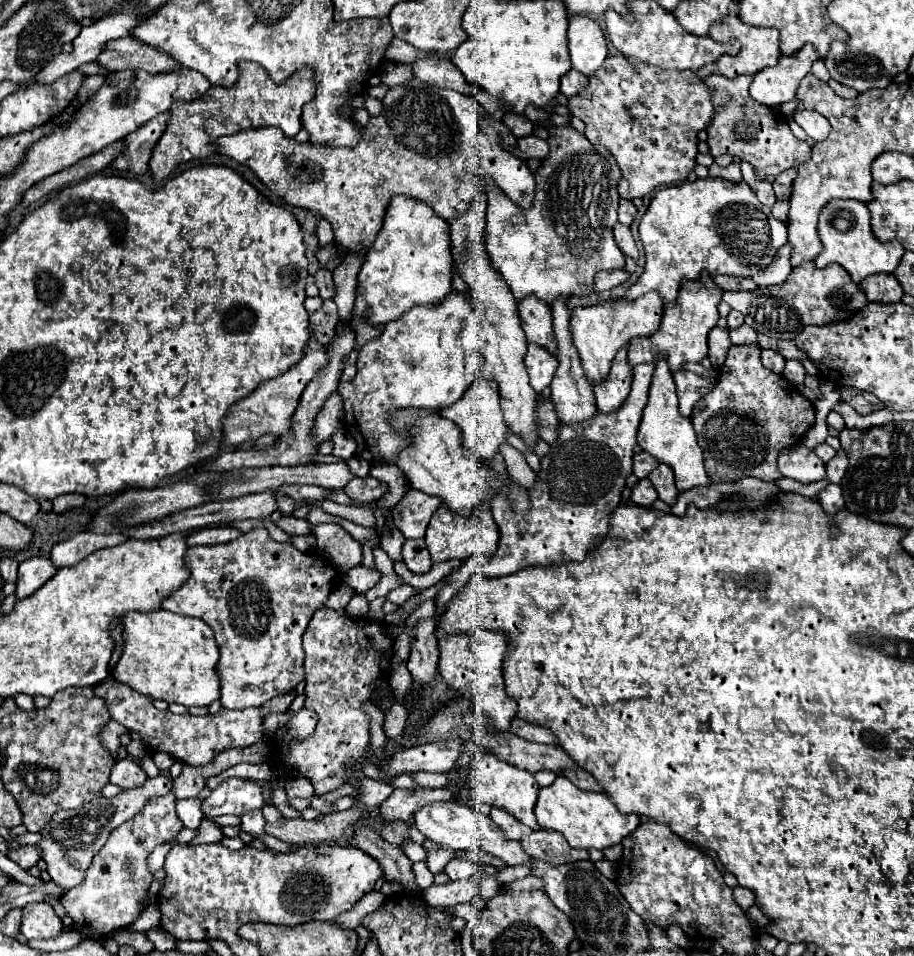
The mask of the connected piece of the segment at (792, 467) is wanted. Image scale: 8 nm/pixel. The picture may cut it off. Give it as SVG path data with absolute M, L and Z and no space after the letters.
M794 444L790 448L784 448L778 456L778 470L782 472L782 476L794 478L802 484L826 478L824 462L804 444Z

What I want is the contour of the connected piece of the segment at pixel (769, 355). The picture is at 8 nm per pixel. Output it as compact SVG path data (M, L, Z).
M762 350L762 356L760 356L760 358L762 358L762 364L764 364L768 370L782 374L784 364L786 364L784 356L778 356L778 352L774 352L774 350Z

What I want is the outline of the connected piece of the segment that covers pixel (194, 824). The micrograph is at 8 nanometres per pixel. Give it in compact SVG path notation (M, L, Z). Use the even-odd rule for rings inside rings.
M189 798L177 800L176 813L180 820L184 822L186 828L198 828L202 822L201 800L198 798Z

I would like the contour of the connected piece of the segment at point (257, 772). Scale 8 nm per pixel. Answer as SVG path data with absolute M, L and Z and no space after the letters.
M236 764L232 768L228 768L226 772L222 772L216 778L208 780L208 788L216 788L222 780L230 778L230 776L238 776L238 778L246 778L246 780L270 780L270 766L268 764Z

